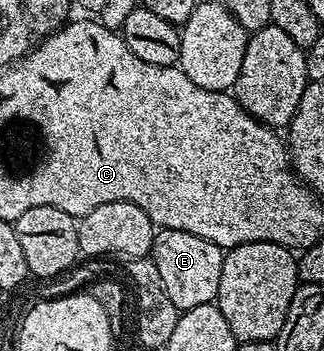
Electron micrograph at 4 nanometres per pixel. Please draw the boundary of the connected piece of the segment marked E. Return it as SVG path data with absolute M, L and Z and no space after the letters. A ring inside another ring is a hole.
M161 228L154 233L151 257L155 268L159 268L163 288L167 288L167 296L177 310L184 312L191 308L199 308L199 304L216 303L219 276L223 276L223 260L225 259L225 251L216 242L203 240L203 236L195 236L191 232L179 232L176 228Z

